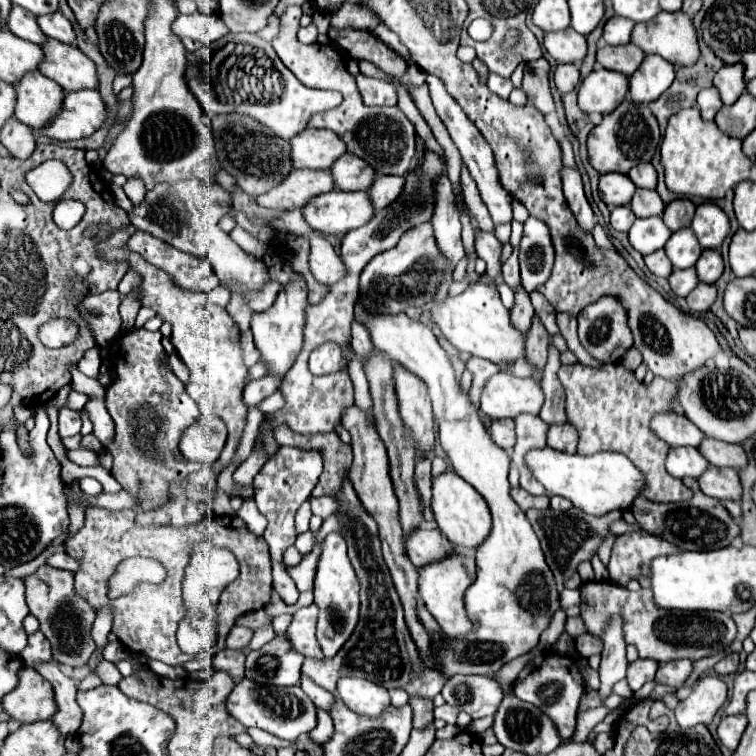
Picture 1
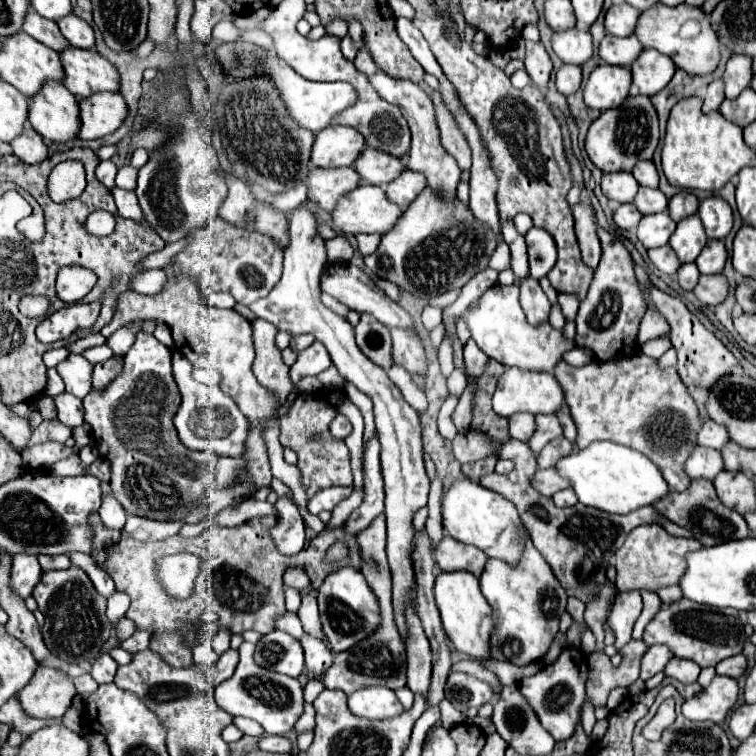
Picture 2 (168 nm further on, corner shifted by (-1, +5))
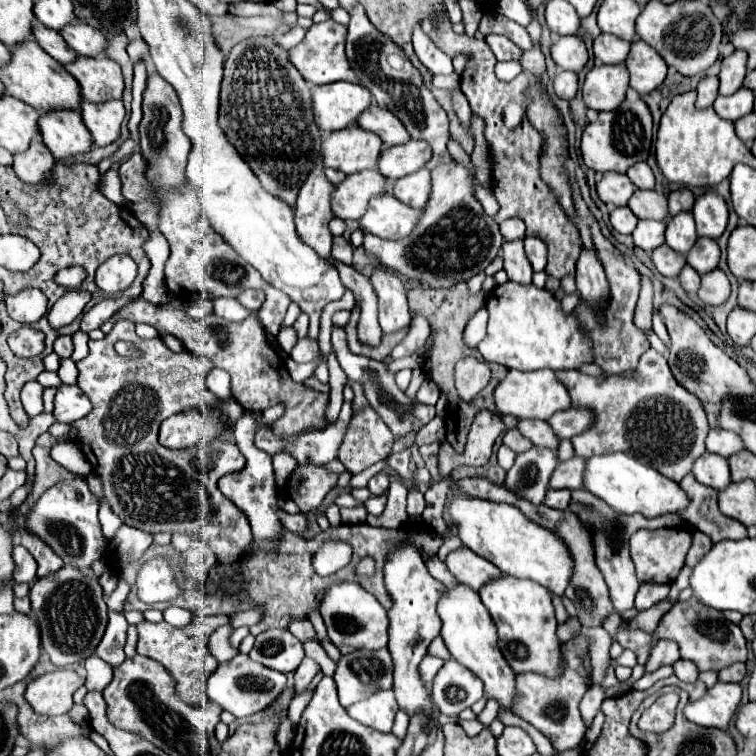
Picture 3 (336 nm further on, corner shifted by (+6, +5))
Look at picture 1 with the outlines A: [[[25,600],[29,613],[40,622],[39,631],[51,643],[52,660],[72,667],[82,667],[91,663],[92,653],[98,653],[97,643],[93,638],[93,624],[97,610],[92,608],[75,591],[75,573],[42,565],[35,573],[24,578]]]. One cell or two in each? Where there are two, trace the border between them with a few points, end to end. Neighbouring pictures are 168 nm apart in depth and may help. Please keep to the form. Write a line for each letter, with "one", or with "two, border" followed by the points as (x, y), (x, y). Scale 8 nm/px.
A: one

